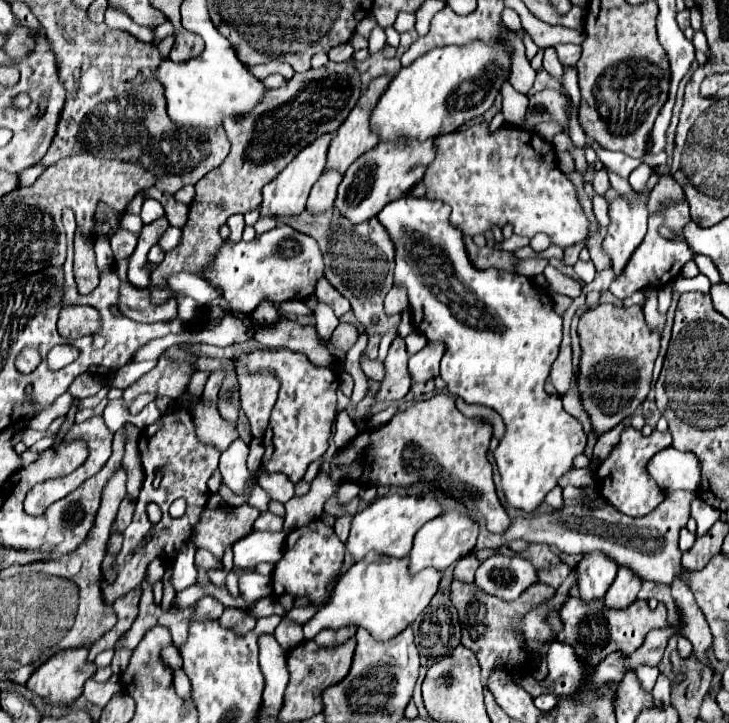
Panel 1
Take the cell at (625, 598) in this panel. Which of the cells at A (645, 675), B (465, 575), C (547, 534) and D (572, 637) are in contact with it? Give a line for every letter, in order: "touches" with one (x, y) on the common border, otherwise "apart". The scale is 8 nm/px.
A: apart
B: apart
C: touches (631, 570)
D: touches (616, 608)

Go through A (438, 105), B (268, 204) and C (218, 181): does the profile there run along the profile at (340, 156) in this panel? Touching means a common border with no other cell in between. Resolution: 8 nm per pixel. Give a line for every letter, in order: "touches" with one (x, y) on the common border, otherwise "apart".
A: touches (375, 108)
B: touches (327, 151)
C: touches (350, 111)

